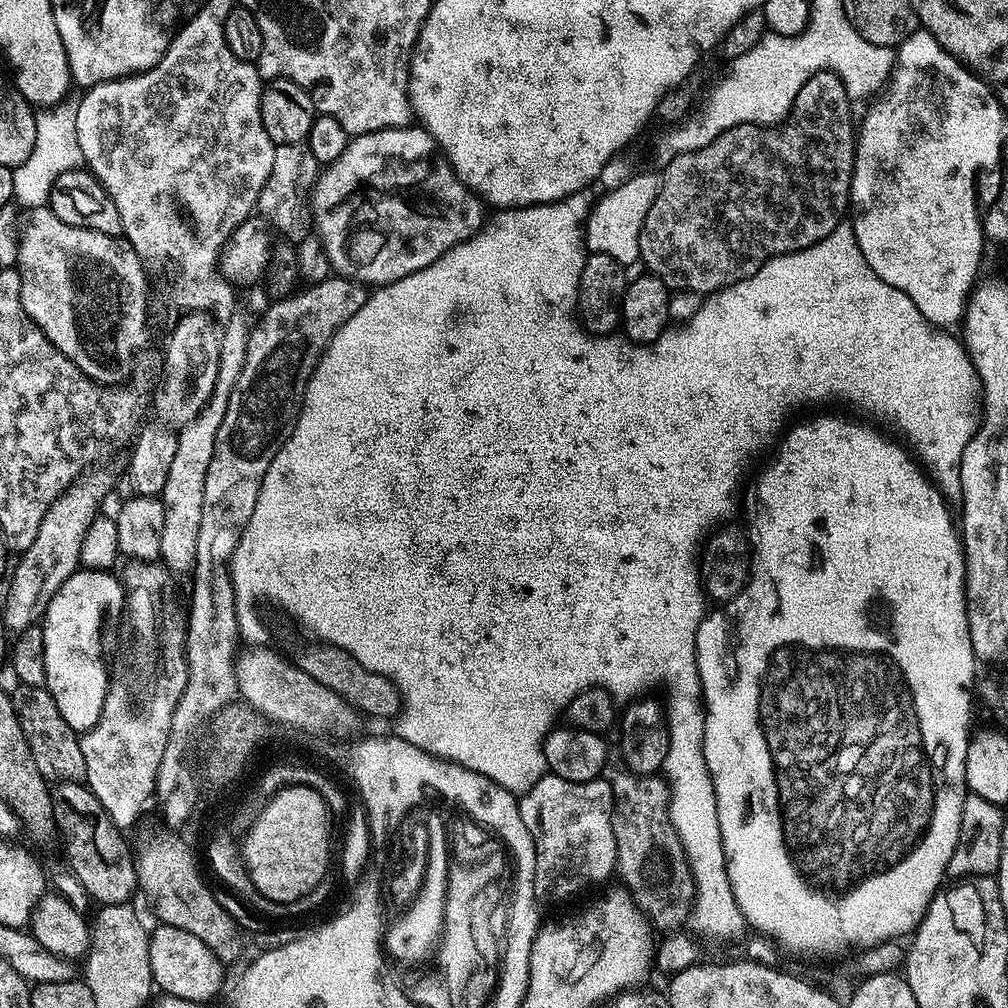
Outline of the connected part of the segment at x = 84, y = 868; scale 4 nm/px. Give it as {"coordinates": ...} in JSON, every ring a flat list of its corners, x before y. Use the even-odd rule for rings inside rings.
{"coordinates":[[64,782,59,785,60,789,55,789,54,792,54,807,56,810,56,823,61,829,68,828,68,862,72,866,70,868,71,875,75,876,76,881,84,887,84,891,88,893,89,897,97,905,103,906,107,904,126,904,129,903,133,898,132,895,137,895,138,885,136,882,136,858,133,852,133,849,128,848,128,844,124,841,125,833,121,829,116,827,115,822,110,818,110,814,106,814,106,810,102,806,102,802,98,802,98,798,86,787,83,783,80,782]]}

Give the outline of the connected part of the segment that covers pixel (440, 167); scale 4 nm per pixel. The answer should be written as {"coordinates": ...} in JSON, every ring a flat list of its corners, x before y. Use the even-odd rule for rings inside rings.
{"coordinates":[[409,126,407,128,387,128,370,134,353,136,349,139,346,150,338,154,333,164,327,165,317,175,315,187,310,192,310,207,314,221,315,235,319,236,324,245,325,254,328,255,331,267,345,280,355,280,365,286,383,286,393,284,395,280,406,278,406,274,414,274,426,266,430,266,446,250,455,244,468,240,484,225,486,208,476,193,470,191,465,184,456,177,456,172,445,158,443,152,436,147,436,139,426,131,423,126]]}

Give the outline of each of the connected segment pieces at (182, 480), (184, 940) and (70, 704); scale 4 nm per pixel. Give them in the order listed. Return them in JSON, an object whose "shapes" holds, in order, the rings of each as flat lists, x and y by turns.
{"shapes":[[[225,355,218,366,218,382,214,382,214,394,206,402,204,409,197,416,179,429,176,441,178,450,174,450,174,462,170,462,170,474,166,477,166,486,162,493,166,522,162,522,162,546,159,557,176,572,193,569,196,565,196,547,198,546,198,526,202,526,202,490,206,490,206,470,210,470,210,458,214,458,214,442,218,434,218,426,222,426,222,418,226,414,226,406,230,402,230,394,234,390,236,375,240,373,241,361]],[[157,923,150,932,149,954,152,979,161,993,189,1000,196,1005,203,1005,203,1000,212,1000,220,992,224,984,225,965,202,942,202,938,194,938,186,930,178,930,178,926]],[[77,570,50,598,48,608,42,617,44,630,44,653,46,654,46,685,49,694,58,702,58,710,62,710,62,718,78,734,91,730,102,714,102,702,108,689,108,673,106,660,104,664,104,640,100,631,104,628,104,619,111,612,119,613,126,604,126,589,119,579,112,577,111,571,93,572,91,570]]]}

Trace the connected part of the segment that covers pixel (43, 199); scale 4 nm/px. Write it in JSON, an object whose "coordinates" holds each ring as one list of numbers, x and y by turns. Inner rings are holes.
{"coordinates":[[67,102,41,109,37,113,34,150,26,162,13,169,14,196,17,205,24,208,45,207,53,184,62,174,83,165,78,145,75,107],[20,203,20,204,19,204]]}

